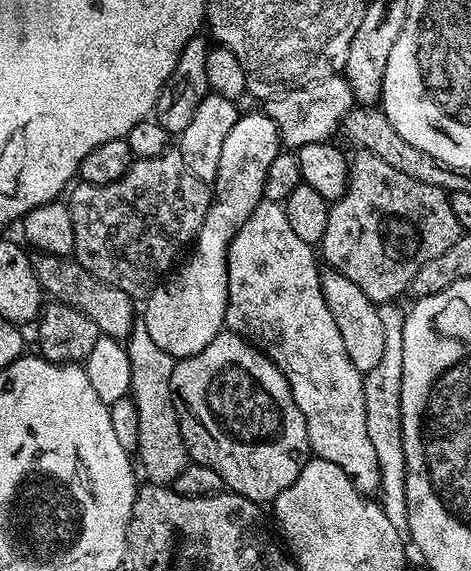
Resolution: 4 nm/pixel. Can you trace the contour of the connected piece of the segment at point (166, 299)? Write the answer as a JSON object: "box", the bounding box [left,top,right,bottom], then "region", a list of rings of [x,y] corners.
{"box":[142,110,282,360],"region":[[[257,110],[241,115],[223,144],[219,174],[214,183],[214,201],[187,258],[149,294],[142,324],[158,348],[174,360],[204,351],[219,335],[228,307],[228,252],[242,226],[264,197],[266,174],[282,152],[280,129],[268,114]]]}

